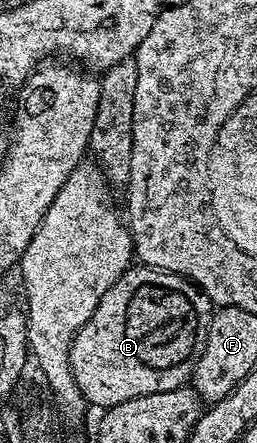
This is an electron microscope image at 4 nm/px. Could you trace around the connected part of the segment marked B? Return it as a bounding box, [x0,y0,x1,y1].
[70,264,213,408]

